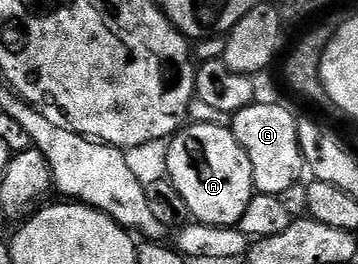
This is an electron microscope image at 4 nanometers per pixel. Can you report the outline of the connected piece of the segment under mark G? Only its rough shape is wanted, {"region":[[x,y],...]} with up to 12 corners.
{"region":[[251,103],[230,119],[252,186],[280,195],[305,170],[297,116]]}

